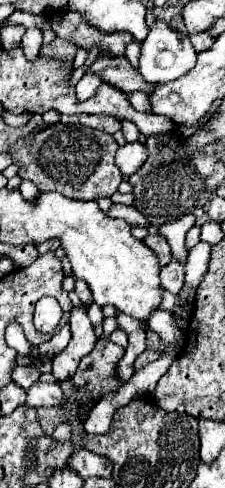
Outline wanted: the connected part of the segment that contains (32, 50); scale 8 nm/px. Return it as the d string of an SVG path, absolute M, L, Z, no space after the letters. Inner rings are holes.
M28 28L24 38L22 38L22 48L24 48L24 54L26 58L34 60L42 48L42 30L40 28Z

